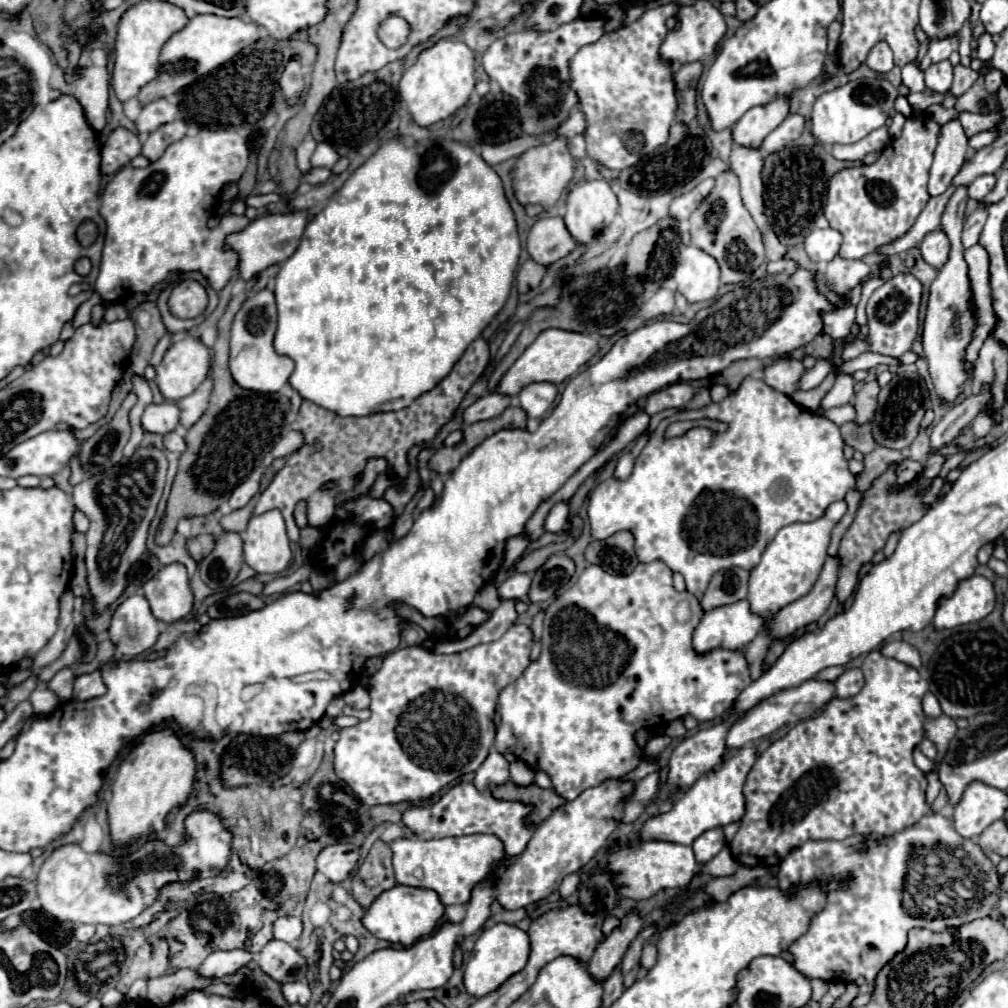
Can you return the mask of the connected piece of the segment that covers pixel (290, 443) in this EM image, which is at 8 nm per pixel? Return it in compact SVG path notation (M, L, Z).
M286 430L284 436L278 440L276 448L272 448L272 454L274 454L274 458L290 456L292 452L296 452L302 446L304 446L304 434L298 430Z

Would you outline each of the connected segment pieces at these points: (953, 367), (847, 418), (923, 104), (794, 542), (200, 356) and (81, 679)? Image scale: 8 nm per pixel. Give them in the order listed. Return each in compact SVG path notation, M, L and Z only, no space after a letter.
M956 186L954 194L950 196L946 210L942 214L942 230L950 240L950 256L948 262L938 270L936 280L930 288L928 298L928 310L924 318L924 330L922 330L922 344L924 344L924 358L928 360L930 374L934 378L938 396L946 402L952 402L970 380L970 364L964 362L964 348L970 342L970 332L974 328L974 316L970 306L970 282L968 282L968 266L964 260L964 248L960 242L964 216L966 216L966 204L968 204L968 186Z
M846 404L846 406L838 406L838 408L830 408L830 410L824 410L824 408L818 408L818 414L828 418L830 422L834 422L836 426L842 426L844 422L852 422L856 418L856 412L852 408L852 404Z
M914 92L912 98L910 98L910 104L912 104L912 108L918 110L918 112L928 112L930 106L934 106L934 104L942 104L942 98L944 98L944 96L938 94L938 92L934 92L934 94Z
M844 500L834 502L828 506L826 514L820 520L814 520L808 524L796 522L796 524L784 526L774 536L774 540L764 550L760 564L750 572L746 600L750 602L750 610L754 614L758 614L758 616L764 614L764 618L766 618L768 614L784 608L786 604L790 604L810 592L810 588L818 580L818 574L820 574L824 560L826 560L830 532L840 522L840 518L846 514L846 510L848 510L848 506Z
M192 334L172 344L156 368L156 384L166 400L178 402L192 394L208 376L210 352Z
M100 670L92 672L92 674L82 674L76 678L74 682L74 694L72 698L74 700L92 700L92 698L98 698L106 692L106 686L102 682L102 676L100 676Z

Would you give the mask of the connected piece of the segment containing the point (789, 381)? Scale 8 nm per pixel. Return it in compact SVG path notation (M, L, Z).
M778 358L764 368L764 382L770 388L790 396L796 390L796 382L802 376L802 372L804 372L804 366L800 360Z

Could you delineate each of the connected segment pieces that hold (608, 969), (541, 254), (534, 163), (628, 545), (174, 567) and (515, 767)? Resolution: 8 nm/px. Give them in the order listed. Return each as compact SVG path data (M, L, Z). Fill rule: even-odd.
M634 914L626 916L622 920L622 924L608 938L604 938L598 944L594 956L592 956L590 964L588 964L588 974L596 982L606 982L612 976L614 968L624 958L624 952L628 950L630 942L638 936L640 930L642 930L642 920L638 916L634 916Z
M542 218L528 234L528 254L542 266L552 266L560 258L574 252L576 242L568 236L562 218Z
M556 136L552 142L538 144L526 150L520 158L516 158L516 164L512 168L512 190L514 190L518 204L522 206L538 204L544 208L554 206L574 176L572 164L574 164L574 158L568 152L568 144L564 136Z
M618 532L608 540L594 540L586 548L586 560L588 564L602 566L608 574L628 576L638 566L634 536L630 532Z
M178 562L162 566L160 572L144 584L144 596L150 602L152 614L162 622L170 624L170 622L176 622L176 620L182 620L184 616L188 616L192 606L194 606L194 594L192 594L192 588L190 588L186 566L178 564Z
M522 760L510 764L510 782L516 786L530 786L534 782L534 772Z

